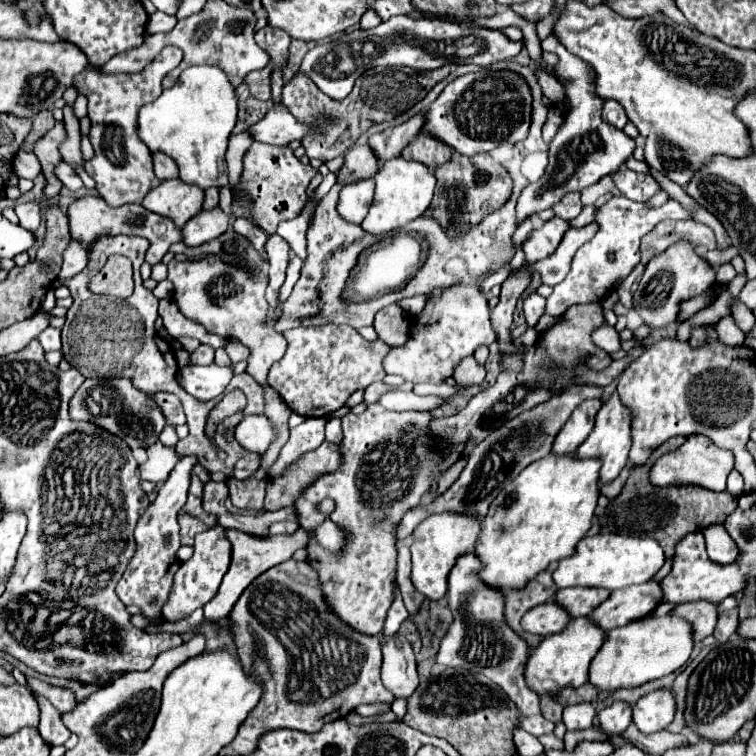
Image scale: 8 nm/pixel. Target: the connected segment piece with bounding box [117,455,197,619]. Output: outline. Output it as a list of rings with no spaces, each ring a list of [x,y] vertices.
[[[195,455],[181,457],[175,469],[169,473],[167,481],[163,483],[163,487],[159,489],[155,501],[139,517],[137,527],[135,527],[135,541],[137,541],[135,557],[131,559],[127,571],[117,583],[117,595],[121,597],[121,601],[125,605],[139,605],[143,615],[149,619],[161,617],[161,607],[167,601],[169,591],[173,587],[173,575],[177,569],[171,569],[171,565],[177,563],[177,551],[181,547],[177,513],[187,501],[187,493],[191,485],[191,471],[195,463],[197,463]]]

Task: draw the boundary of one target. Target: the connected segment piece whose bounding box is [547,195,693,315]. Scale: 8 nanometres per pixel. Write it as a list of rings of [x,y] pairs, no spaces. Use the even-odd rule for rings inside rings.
[[[623,195],[611,197],[595,213],[595,223],[599,225],[595,237],[577,249],[571,261],[571,271],[559,285],[553,287],[553,293],[547,299],[547,315],[563,315],[571,305],[601,299],[615,281],[625,279],[639,263],[639,241],[645,233],[649,233],[663,219],[691,219],[691,215],[693,213],[675,199],[669,199],[657,209],[649,209],[645,203],[635,203]]]

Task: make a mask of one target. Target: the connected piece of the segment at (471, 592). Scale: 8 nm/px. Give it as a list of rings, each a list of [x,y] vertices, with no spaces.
[[[467,553],[459,557],[457,565],[449,573],[447,597],[449,609],[453,613],[453,623],[441,639],[437,663],[483,673],[515,703],[519,711],[519,727],[535,737],[553,733],[553,723],[543,719],[539,695],[523,681],[523,665],[527,663],[529,645],[505,621],[505,593],[487,589],[487,585],[479,581],[479,569],[483,569],[483,563],[473,553]]]

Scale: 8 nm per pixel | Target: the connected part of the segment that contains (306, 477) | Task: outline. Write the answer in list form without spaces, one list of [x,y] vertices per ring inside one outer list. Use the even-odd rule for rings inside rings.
[[[323,441],[321,447],[315,451],[309,451],[303,455],[303,459],[289,469],[285,477],[269,479],[267,481],[267,497],[265,497],[265,509],[277,511],[283,507],[293,507],[293,501],[299,497],[299,493],[319,475],[331,473],[339,467],[341,455],[337,453],[337,445],[331,441]]]

